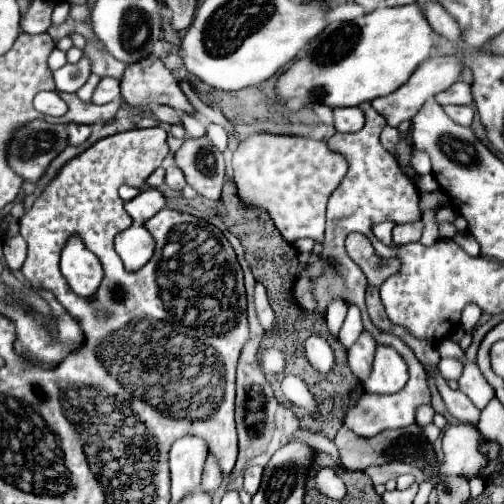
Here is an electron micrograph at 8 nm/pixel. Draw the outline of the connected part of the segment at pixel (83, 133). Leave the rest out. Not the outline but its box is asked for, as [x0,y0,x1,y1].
[67,124,91,146]

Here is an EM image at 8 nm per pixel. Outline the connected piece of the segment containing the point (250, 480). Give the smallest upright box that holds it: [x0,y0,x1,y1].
[243,466,263,494]

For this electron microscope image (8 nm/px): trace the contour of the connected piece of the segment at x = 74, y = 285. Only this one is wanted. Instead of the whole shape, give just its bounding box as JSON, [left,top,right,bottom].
[61,238,104,298]

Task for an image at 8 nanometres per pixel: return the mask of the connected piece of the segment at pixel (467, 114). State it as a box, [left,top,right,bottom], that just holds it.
[445,106,475,126]

